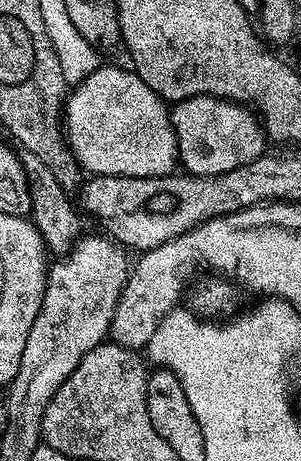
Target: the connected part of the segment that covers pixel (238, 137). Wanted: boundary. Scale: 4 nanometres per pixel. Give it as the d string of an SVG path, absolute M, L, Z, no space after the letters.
M203 94L197 98L184 98L171 107L172 130L176 134L176 153L178 162L188 174L198 178L209 178L242 168L265 153L266 135L263 125L247 105L230 102L227 98L214 98Z

